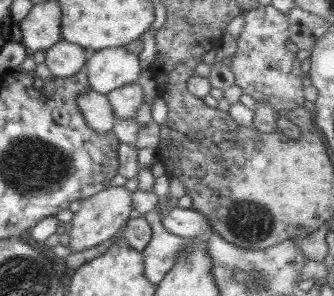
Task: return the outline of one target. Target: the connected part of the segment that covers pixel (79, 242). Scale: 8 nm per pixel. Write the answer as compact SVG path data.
M109 186L100 193L86 198L81 202L81 209L70 221L73 227L69 233L71 241L67 248L71 253L77 253L105 243L130 219L129 214L131 214L131 193L125 187Z

